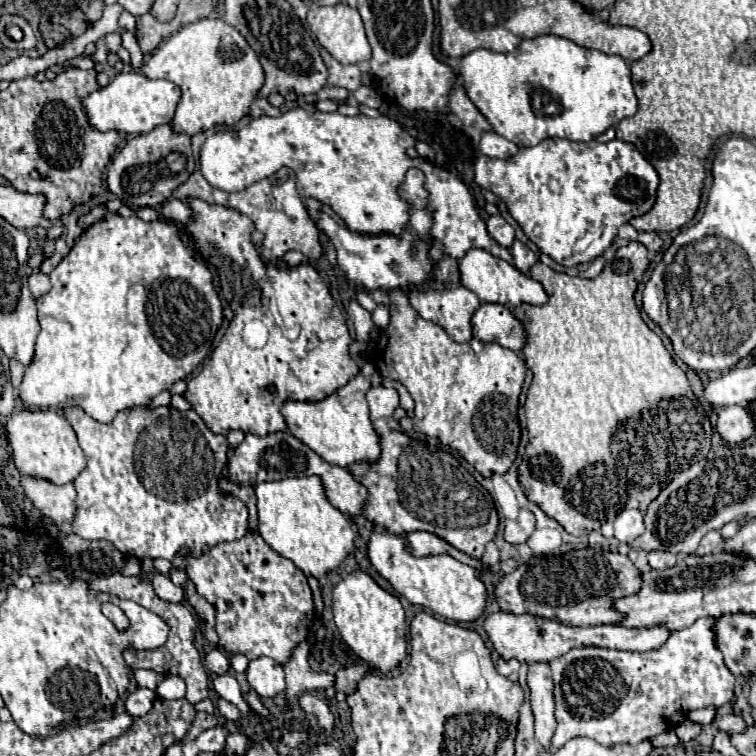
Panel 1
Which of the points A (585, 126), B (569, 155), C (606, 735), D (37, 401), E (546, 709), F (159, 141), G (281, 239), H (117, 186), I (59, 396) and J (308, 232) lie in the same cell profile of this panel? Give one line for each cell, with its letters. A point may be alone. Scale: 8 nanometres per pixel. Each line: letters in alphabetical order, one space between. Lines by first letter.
A
B
C
D I
E
F H
G J

